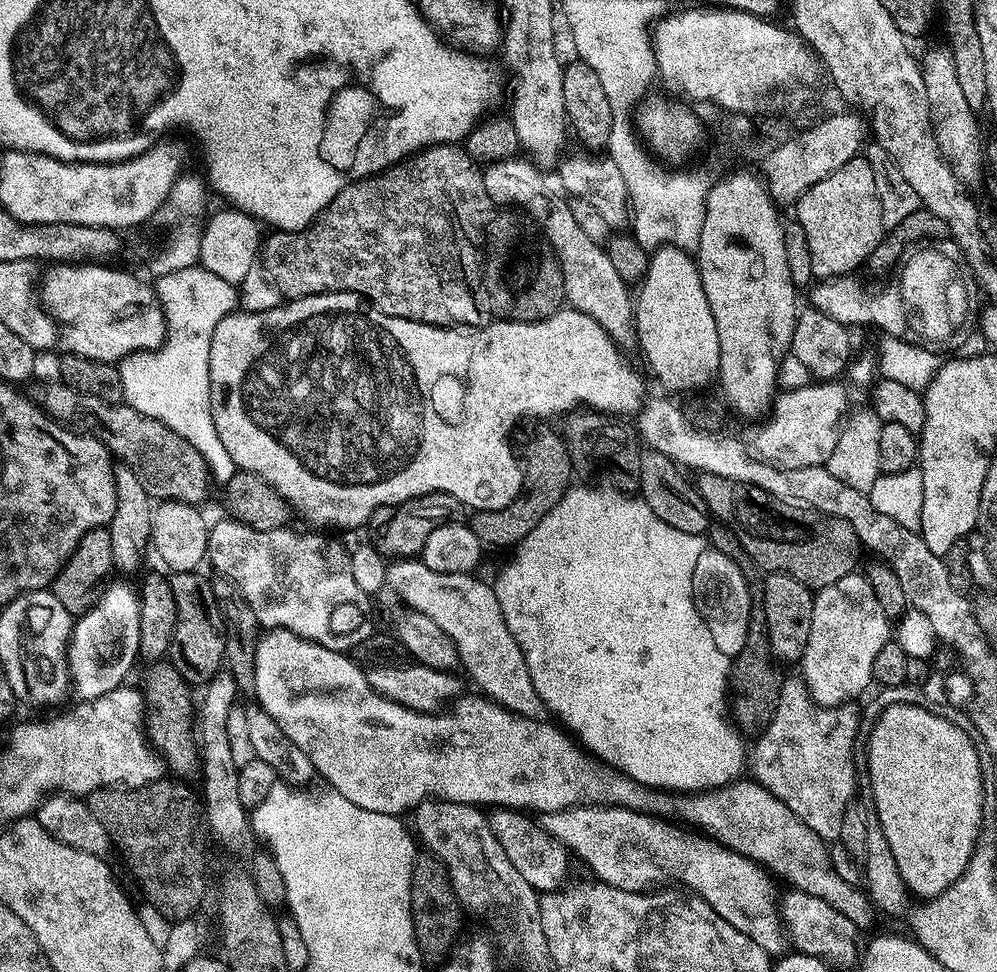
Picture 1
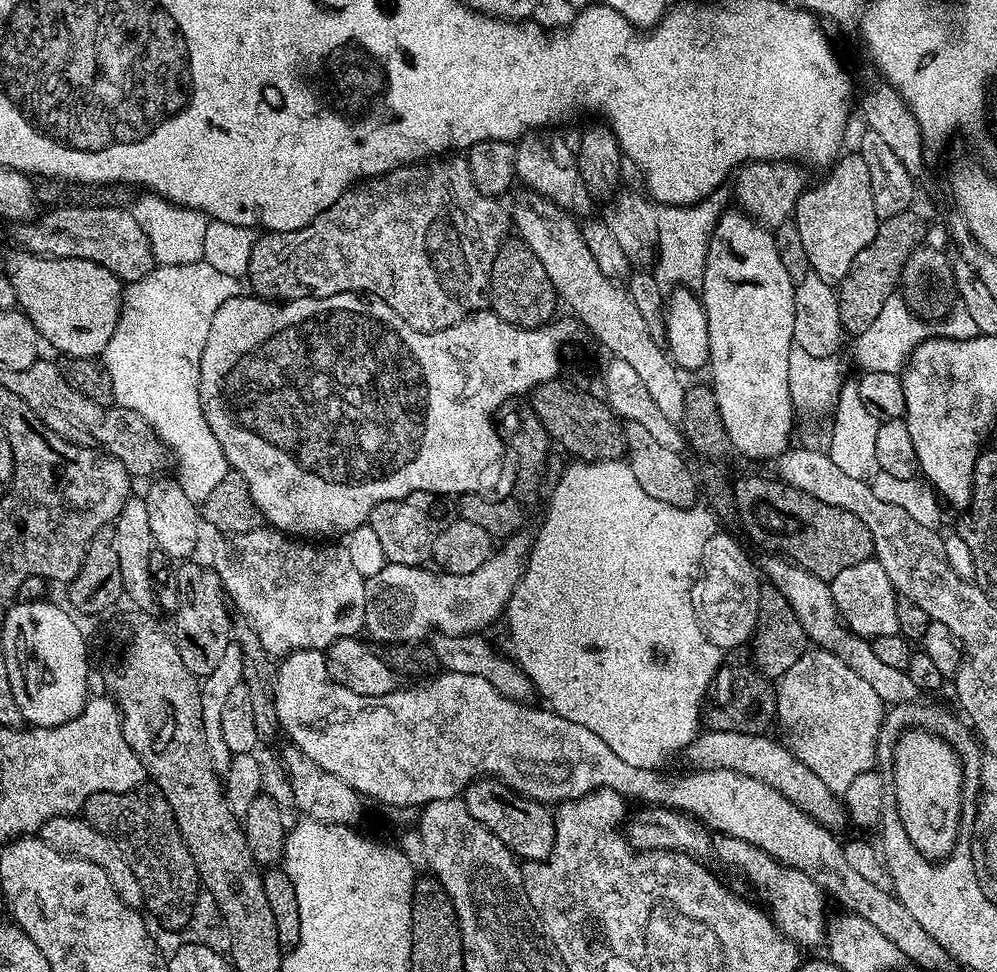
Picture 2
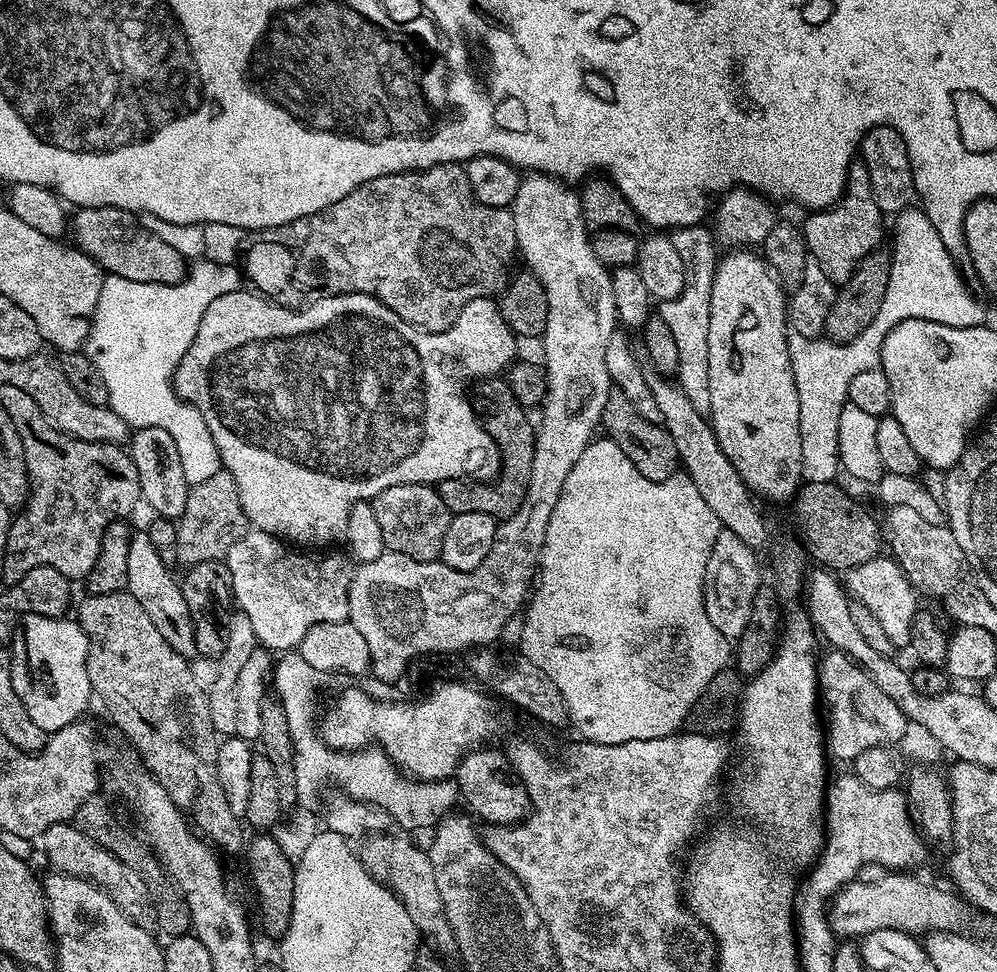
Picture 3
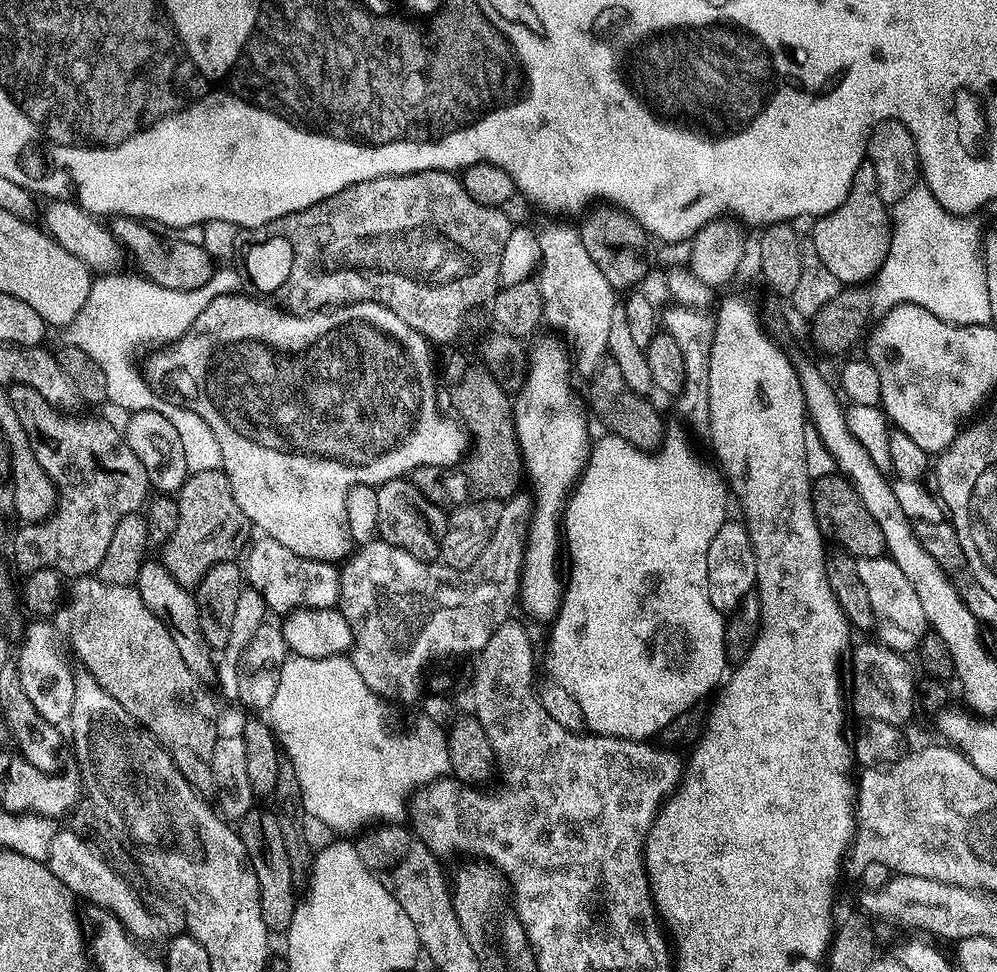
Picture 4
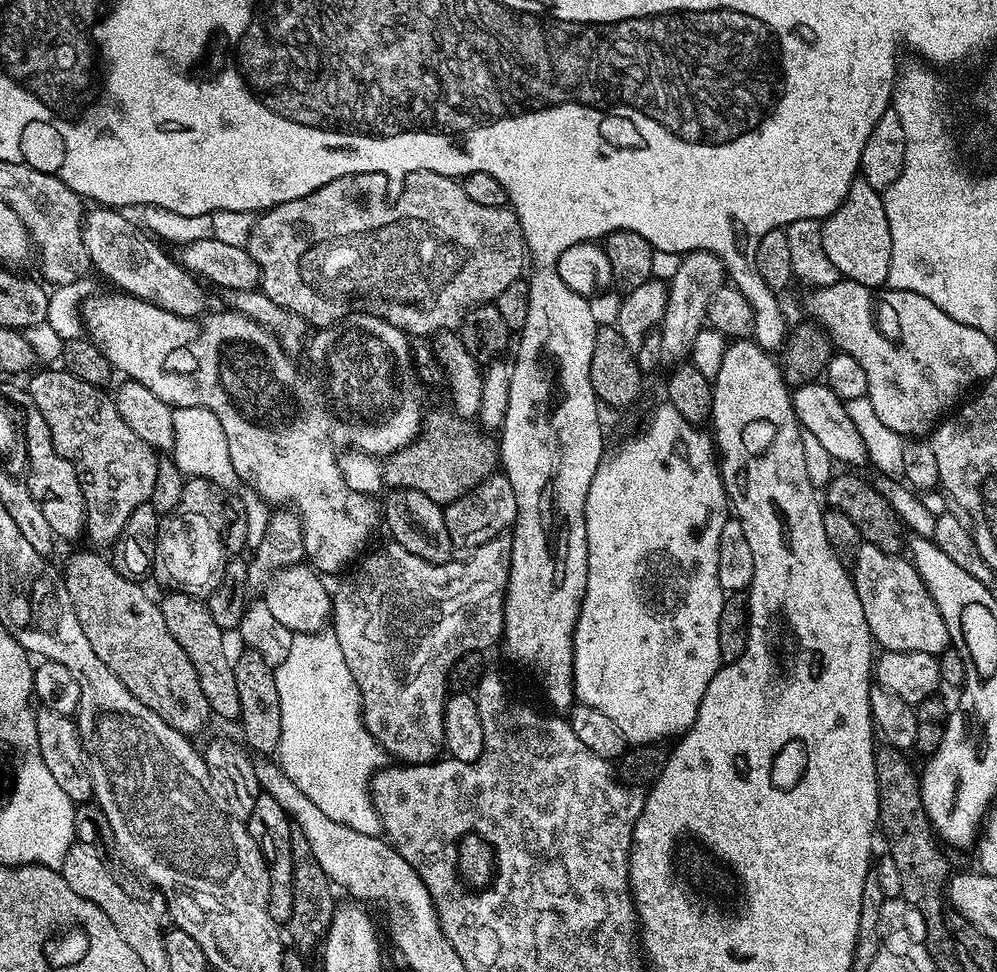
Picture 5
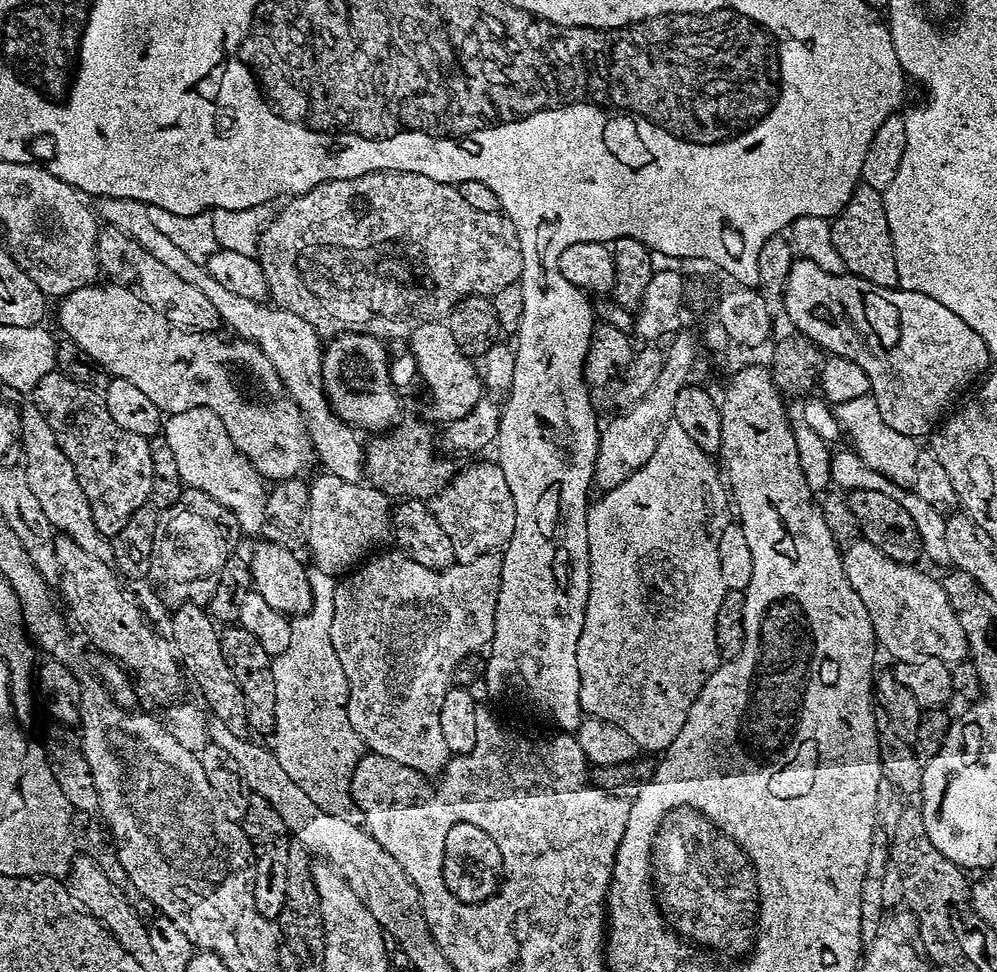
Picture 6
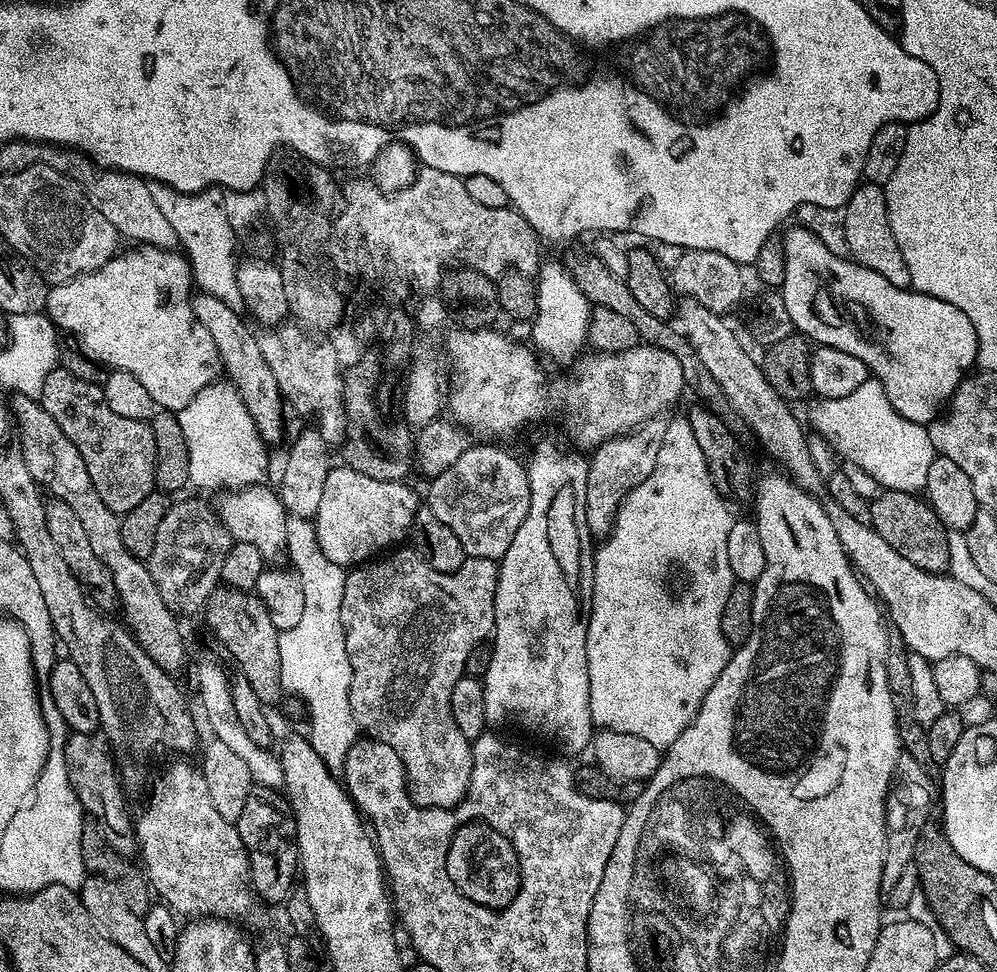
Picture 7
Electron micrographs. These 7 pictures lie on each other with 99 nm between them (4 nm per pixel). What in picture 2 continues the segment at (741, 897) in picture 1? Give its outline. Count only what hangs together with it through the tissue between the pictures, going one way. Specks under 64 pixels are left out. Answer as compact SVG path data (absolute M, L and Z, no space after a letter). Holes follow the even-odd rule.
M648 806L643 810L645 812L638 813L633 820L631 817L626 824L626 839L633 849L642 852L684 852L695 858L704 858L707 852L713 852L722 863L737 868L756 887L757 894L768 903L768 908L785 937L802 946L816 944L819 940L821 943L825 939L825 929L812 928L808 921L808 911L811 910L813 901L798 895L802 885L813 884L806 873L799 872L797 868L785 868L775 856L766 854L745 840L720 834L715 837L716 841L712 841L713 833L707 827L679 810L659 806Z

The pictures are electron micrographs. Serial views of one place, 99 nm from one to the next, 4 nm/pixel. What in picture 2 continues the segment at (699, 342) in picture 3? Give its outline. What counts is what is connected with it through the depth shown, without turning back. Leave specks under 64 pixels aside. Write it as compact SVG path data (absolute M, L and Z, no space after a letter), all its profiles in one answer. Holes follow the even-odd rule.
M716 198L699 200L696 204L669 204L656 208L656 225L658 226L656 251L658 264L660 260L659 275L665 281L673 280L673 285L676 286L703 285L708 239L714 232L714 226L718 222L721 211L722 205L716 201Z

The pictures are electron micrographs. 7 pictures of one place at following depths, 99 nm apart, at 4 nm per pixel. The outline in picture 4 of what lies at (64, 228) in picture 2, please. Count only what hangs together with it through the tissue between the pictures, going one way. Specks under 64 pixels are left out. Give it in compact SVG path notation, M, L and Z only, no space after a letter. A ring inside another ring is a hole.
M118 216L111 221L112 234L124 240L136 251L140 264L144 267L143 275L158 286L169 287L170 290L192 291L206 286L214 273L214 259L204 249L203 244L170 240L167 235L153 230L147 223L130 216ZM124 239L124 240L123 240Z

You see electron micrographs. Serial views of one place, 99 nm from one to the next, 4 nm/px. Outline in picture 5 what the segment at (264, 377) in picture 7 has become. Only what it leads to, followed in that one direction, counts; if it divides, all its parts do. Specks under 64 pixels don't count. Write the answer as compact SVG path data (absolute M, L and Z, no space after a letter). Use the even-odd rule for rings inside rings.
M107 206L93 209L84 217L84 245L88 263L95 271L97 268L110 283L117 284L121 293L147 300L176 316L196 318L205 311L203 296L206 292L201 281L181 268L173 257L171 260L147 231L136 229L123 211Z

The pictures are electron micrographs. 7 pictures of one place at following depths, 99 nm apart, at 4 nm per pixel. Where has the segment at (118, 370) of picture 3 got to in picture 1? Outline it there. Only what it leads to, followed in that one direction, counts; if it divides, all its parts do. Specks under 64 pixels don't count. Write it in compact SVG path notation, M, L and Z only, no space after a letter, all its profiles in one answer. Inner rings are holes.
M224 279L208 280L206 290L162 290L162 298L159 304L162 309L165 322L165 336L160 347L155 349L143 349L131 352L119 363L120 377L123 386L123 401L132 409L146 417L152 417L168 426L180 437L192 443L196 436L188 436L188 432L196 432L204 420L196 420L196 416L210 416L208 424L214 424L212 411L210 410L210 376L209 358L210 342L213 341L214 330L222 318L235 311L239 303L239 291L233 284Z

